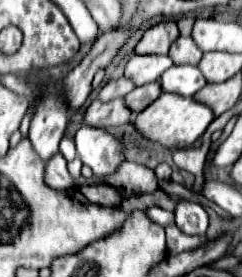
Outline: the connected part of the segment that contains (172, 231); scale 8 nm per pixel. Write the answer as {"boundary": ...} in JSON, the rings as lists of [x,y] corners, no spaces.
{"boundary":[[[175,225],[167,227],[165,231],[167,231],[167,249],[169,249],[169,255],[191,251],[191,249],[195,249],[195,247],[199,247],[199,245],[203,245],[207,241],[207,237],[187,237]]]}

